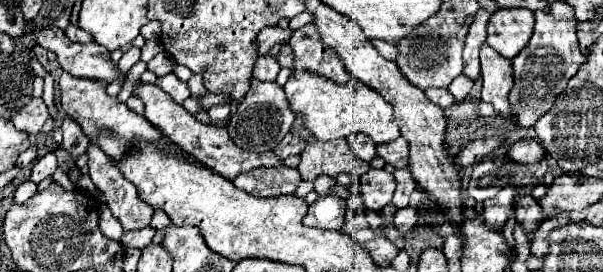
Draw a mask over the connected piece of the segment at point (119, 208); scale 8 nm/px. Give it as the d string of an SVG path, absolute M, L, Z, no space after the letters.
M95 143L89 145L87 155L89 155L89 175L97 185L97 189L103 191L105 203L111 209L113 217L119 219L121 227L125 231L147 227L153 217L153 209L139 199L135 187L123 179L119 169Z

